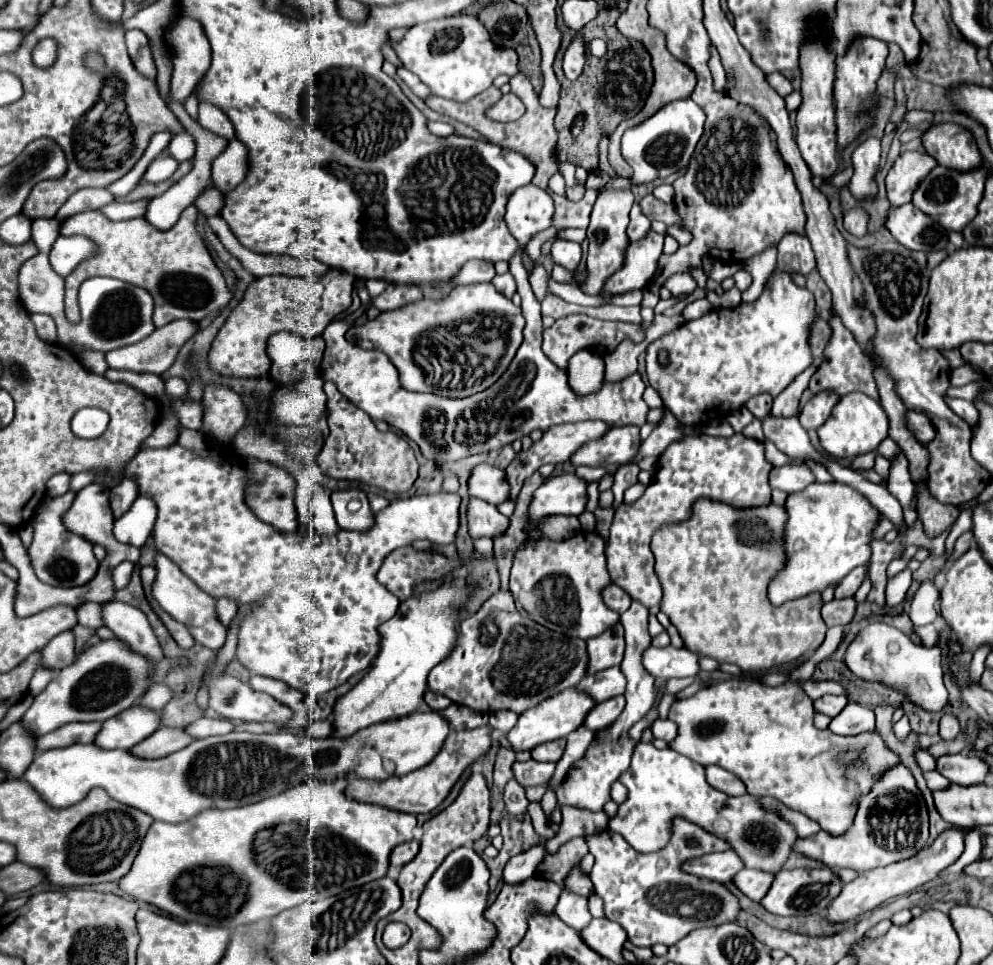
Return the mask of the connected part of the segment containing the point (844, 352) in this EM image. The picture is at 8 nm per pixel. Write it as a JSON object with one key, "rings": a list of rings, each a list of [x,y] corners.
{"rings":[[[832,313],[832,317],[830,317],[830,327],[832,327],[834,333],[832,333],[830,345],[826,347],[828,361],[822,363],[822,367],[812,375],[812,379],[810,379],[812,393],[824,391],[824,389],[836,389],[840,395],[846,395],[846,393],[852,393],[852,391],[862,391],[862,393],[878,399],[876,383],[874,383],[874,375],[872,375],[874,363],[862,353],[862,349],[854,341],[852,333],[842,325],[842,321],[836,317],[836,313]]]}

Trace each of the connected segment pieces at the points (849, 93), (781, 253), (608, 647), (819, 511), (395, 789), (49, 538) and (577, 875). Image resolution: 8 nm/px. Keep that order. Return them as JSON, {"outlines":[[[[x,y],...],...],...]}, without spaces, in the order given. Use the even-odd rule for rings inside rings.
{"outlines":[[[[858,39],[850,45],[844,57],[836,59],[836,83],[834,83],[834,99],[836,99],[836,143],[838,151],[844,151],[850,143],[854,143],[868,127],[874,125],[874,111],[880,107],[876,101],[876,81],[884,69],[888,57],[888,45],[878,39]]],[[[786,235],[780,245],[778,245],[778,263],[776,263],[776,271],[780,273],[800,273],[800,275],[810,275],[810,271],[816,267],[816,259],[810,247],[808,237],[802,235]]],[[[614,625],[610,631],[600,637],[588,639],[588,675],[596,675],[598,671],[620,665],[624,657],[624,629],[622,625]]],[[[838,481],[812,483],[804,491],[788,495],[786,509],[790,515],[786,523],[786,545],[784,545],[788,561],[786,561],[786,567],[776,575],[776,579],[770,583],[770,589],[768,589],[768,597],[774,605],[782,605],[790,599],[804,597],[812,591],[824,591],[830,583],[842,581],[850,573],[850,569],[869,562],[872,554],[871,535],[880,521],[880,511],[876,511],[876,507],[860,491]]],[[[484,725],[484,727],[476,727],[476,729],[464,729],[464,731],[454,731],[450,733],[450,737],[446,739],[442,751],[438,753],[438,757],[404,775],[404,777],[388,777],[388,781],[368,781],[368,779],[354,779],[348,785],[348,795],[356,801],[364,801],[364,803],[374,803],[374,805],[382,805],[388,809],[396,809],[396,811],[404,811],[404,813],[430,813],[434,811],[452,791],[452,787],[456,785],[456,781],[460,779],[460,775],[482,755],[486,755],[492,747],[492,733],[494,729]]],[[[72,490],[62,497],[54,497],[54,499],[48,497],[36,507],[36,513],[32,517],[34,541],[28,547],[32,567],[36,571],[36,577],[42,583],[48,583],[48,585],[54,585],[54,587],[84,585],[96,575],[96,569],[98,569],[98,561],[96,561],[94,551],[92,551],[94,543],[90,543],[84,537],[68,531],[62,523],[62,515],[70,509],[74,497],[76,497],[76,493]]],[[[576,869],[570,877],[566,878],[565,889],[584,897],[588,897],[588,895],[592,895],[594,892],[589,876],[582,875],[580,869]]]]}

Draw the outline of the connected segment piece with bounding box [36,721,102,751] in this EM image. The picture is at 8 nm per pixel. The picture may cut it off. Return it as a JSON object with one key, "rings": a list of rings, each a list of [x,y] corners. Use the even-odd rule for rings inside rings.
{"rings":[[[98,721],[96,723],[68,723],[44,737],[38,737],[36,745],[38,745],[38,751],[48,751],[56,747],[68,747],[74,743],[94,743],[100,729],[102,725]]]}

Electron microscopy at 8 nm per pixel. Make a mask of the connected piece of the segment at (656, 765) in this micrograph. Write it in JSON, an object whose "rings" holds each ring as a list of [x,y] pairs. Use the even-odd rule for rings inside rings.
{"rings":[[[638,743],[632,765],[620,781],[628,787],[628,801],[620,805],[618,815],[610,819],[608,827],[620,833],[640,853],[664,849],[672,837],[672,821],[676,817],[702,825],[708,833],[728,841],[748,869],[776,875],[794,853],[792,845],[798,839],[794,825],[768,811],[754,795],[730,797],[712,789],[704,777],[702,765],[696,765],[668,747],[656,749],[652,743]]]}

